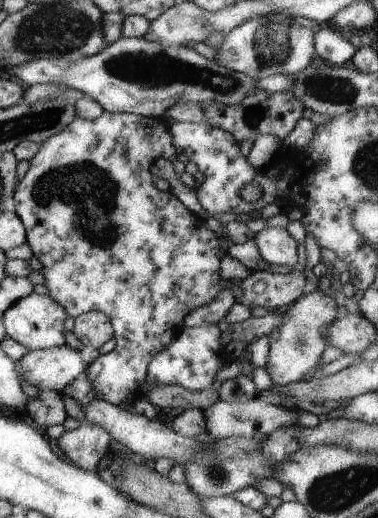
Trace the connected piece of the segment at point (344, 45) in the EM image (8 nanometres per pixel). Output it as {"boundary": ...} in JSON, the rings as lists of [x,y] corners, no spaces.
{"boundary":[[[322,23],[314,35],[314,49],[316,56],[324,60],[327,65],[344,65],[350,61],[358,50],[351,39],[341,34],[341,27]]]}

